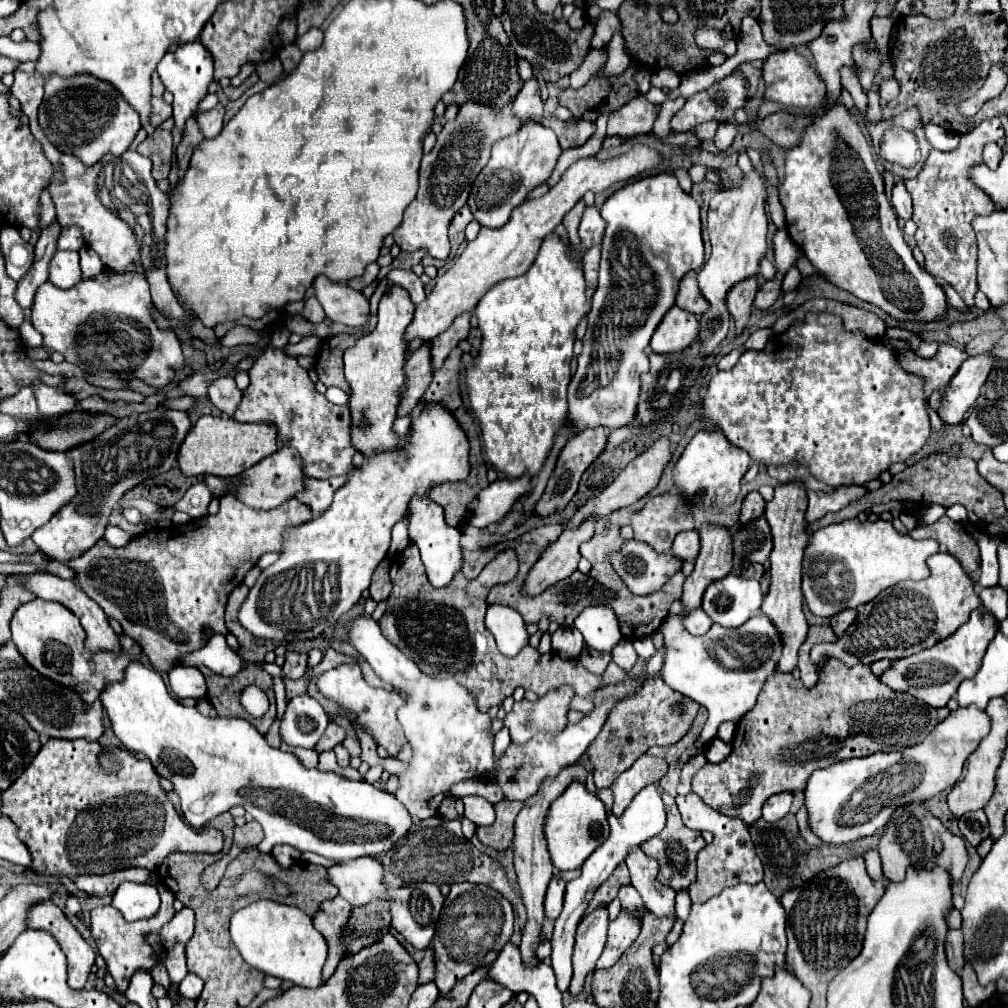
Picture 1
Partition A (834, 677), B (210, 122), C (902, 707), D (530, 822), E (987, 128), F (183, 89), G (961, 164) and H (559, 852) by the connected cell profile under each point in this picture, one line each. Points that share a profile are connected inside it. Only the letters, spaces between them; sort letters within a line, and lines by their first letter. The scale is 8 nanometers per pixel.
A C
B
D
E G
F
H

